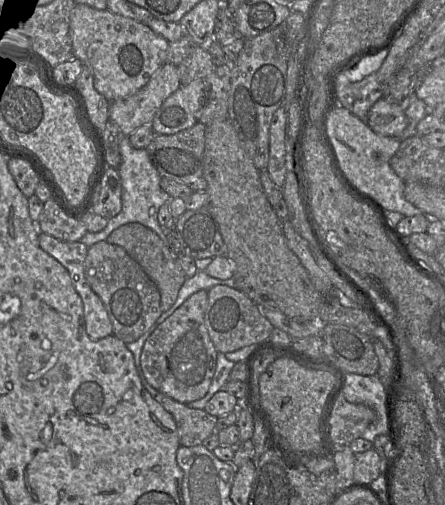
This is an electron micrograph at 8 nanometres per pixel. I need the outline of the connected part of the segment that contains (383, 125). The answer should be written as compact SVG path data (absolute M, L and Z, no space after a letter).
M381 98L370 109L366 123L378 135L400 138L408 119L403 105Z

